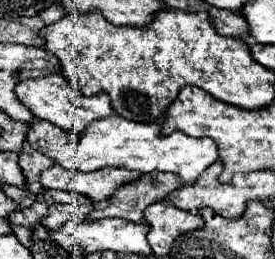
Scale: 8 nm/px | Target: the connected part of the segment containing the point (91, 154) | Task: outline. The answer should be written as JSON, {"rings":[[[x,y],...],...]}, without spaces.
{"rings":[[[121,116],[105,118],[93,122],[83,134],[67,134],[63,128],[53,126],[51,122],[33,118],[29,124],[27,140],[35,150],[41,150],[49,158],[53,158],[59,166],[67,170],[93,172],[105,166],[137,170],[141,174],[149,174],[153,170],[179,174],[185,184],[193,184],[203,170],[207,170],[213,162],[219,160],[217,144],[211,138],[191,138],[181,132],[173,132],[171,136],[161,134],[161,124],[139,124]]]}

